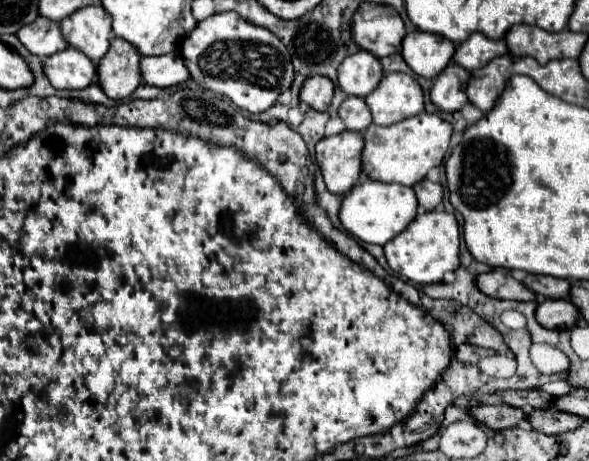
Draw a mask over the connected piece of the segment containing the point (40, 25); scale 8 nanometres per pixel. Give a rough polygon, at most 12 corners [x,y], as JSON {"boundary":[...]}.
{"boundary":[[37,18],[17,32],[37,56],[67,48],[59,24]]}

